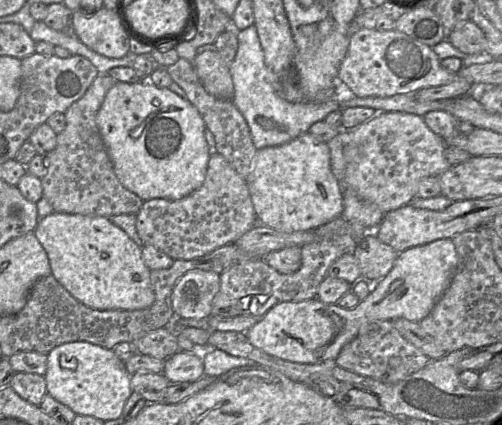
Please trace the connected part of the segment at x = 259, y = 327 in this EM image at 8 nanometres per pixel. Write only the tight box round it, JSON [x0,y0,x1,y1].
[244,239,457,364]

